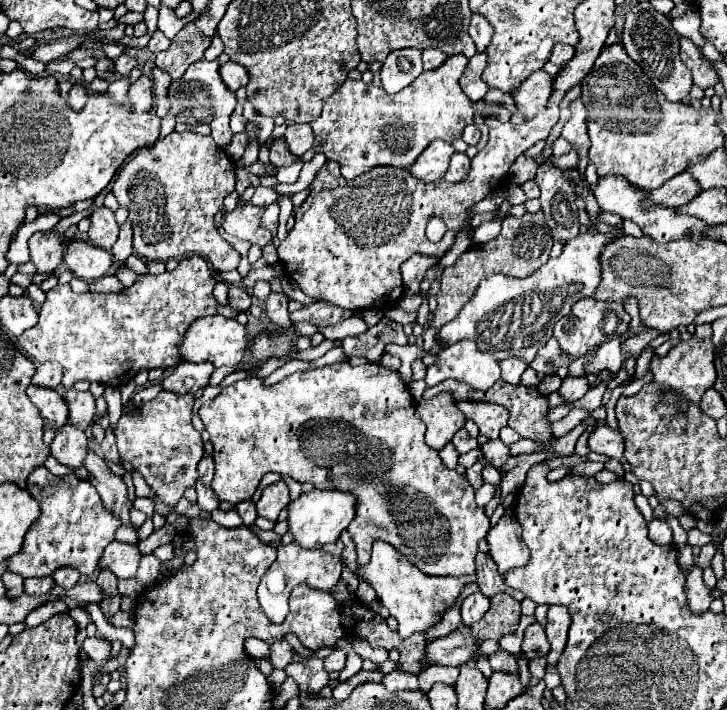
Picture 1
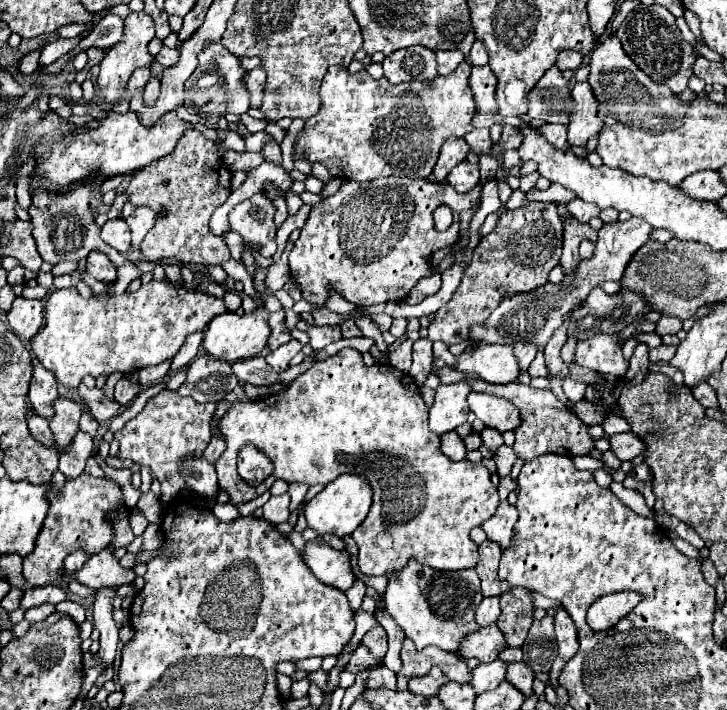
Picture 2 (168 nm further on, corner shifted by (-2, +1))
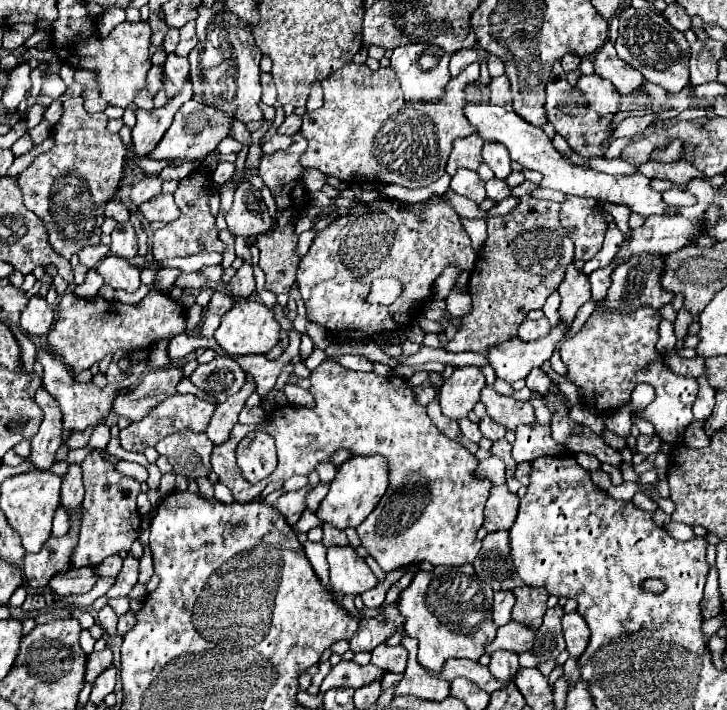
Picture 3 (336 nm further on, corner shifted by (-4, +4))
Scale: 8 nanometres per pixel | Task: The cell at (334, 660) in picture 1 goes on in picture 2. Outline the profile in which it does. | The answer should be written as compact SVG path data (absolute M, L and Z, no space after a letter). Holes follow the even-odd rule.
M360 644L360 646L354 650L352 660L348 662L346 670L354 672L354 674L358 674L358 672L362 672L362 670L366 670L366 668L370 668L370 666L380 666L380 664L384 664L384 658L374 656L366 646L362 646L362 644Z

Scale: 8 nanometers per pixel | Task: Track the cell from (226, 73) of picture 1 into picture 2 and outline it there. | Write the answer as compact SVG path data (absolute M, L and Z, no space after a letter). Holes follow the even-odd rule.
M254 68L246 74L246 86L248 86L254 110L258 110L264 100L264 84L266 84L266 72L262 68Z

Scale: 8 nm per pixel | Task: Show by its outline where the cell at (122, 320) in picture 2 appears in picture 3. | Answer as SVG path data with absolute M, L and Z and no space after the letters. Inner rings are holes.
M150 291L140 303L124 305L120 301L106 301L102 297L82 299L74 293L60 297L58 319L48 333L48 349L62 357L62 363L80 373L100 363L108 353L124 349L128 353L150 349L162 339L172 339L186 329L186 309L164 291Z

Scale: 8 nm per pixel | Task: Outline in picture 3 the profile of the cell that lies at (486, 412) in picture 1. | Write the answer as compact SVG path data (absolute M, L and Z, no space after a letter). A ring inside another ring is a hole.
M492 387L482 389L480 401L486 405L486 413L490 415L490 419L510 431L514 431L520 423L532 423L536 419L534 409L528 401L518 401L514 397L500 395Z

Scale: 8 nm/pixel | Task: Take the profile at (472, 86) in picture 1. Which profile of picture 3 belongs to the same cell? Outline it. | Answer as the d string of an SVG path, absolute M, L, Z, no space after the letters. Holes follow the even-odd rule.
M506 75L494 77L494 79L490 79L488 89L490 89L490 103L502 105L504 109L510 109L512 107L512 95L506 93L506 81L508 81Z

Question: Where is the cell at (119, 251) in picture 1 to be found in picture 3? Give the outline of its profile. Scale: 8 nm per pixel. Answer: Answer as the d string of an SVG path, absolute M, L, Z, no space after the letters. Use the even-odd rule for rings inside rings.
M160 193L158 197L152 197L152 199L144 201L138 207L138 211L140 211L142 219L146 219L148 223L156 223L156 221L170 223L170 221L178 219L178 215L180 215L180 209L176 207L176 203L174 203L170 193L168 195Z

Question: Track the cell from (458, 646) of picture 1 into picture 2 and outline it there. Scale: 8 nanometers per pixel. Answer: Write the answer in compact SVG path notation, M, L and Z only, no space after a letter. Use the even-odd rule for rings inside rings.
M492 624L468 636L464 648L460 648L458 654L462 658L478 658L480 662L492 662L504 648L506 648L504 634L498 630L496 624Z

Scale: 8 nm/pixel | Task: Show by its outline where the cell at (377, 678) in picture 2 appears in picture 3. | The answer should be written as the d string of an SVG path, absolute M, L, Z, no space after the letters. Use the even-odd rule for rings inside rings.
M340 661L336 667L332 667L332 671L322 681L320 693L326 693L328 689L342 687L342 685L358 689L358 687L370 685L370 681L376 681L382 677L384 677L382 669L376 669L376 665L372 665L372 663L366 667L360 667L354 661Z

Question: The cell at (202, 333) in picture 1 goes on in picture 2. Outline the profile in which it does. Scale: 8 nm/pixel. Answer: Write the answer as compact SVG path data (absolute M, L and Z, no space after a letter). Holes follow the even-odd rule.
M226 312L226 314L214 316L212 322L208 324L208 330L204 334L204 350L208 356L232 364L238 360L248 360L248 358L258 356L268 344L268 338L270 338L270 326L264 316L260 314L238 316L238 314Z

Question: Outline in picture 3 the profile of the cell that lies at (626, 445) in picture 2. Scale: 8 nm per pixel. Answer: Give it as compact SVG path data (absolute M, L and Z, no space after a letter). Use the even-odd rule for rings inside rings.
M640 435L638 441L636 441L636 453L642 453L642 455L650 455L650 453L658 453L660 451L660 437L658 435L652 435L652 437L646 437L646 435Z

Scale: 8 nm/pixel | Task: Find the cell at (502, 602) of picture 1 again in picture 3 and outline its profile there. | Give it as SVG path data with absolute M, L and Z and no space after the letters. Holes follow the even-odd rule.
M524 585L524 587L514 589L512 593L516 597L516 605L512 609L512 619L526 627L538 629L542 625L542 615L546 611L546 599L548 599L546 589Z

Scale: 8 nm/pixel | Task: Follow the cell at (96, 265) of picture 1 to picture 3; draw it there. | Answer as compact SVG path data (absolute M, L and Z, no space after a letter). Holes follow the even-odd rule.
M116 255L104 257L98 263L96 271L104 279L104 283L114 289L124 289L128 293L134 293L140 287L140 269L132 267L122 257L116 257Z

